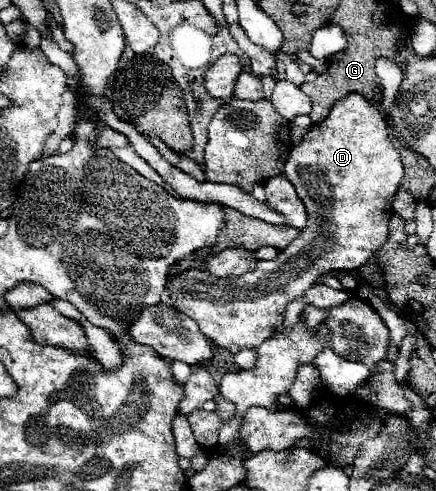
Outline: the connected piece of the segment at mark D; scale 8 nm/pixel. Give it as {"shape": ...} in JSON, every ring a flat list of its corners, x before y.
{"shape":[[353,92,335,102,329,116,323,122,313,124,311,130,303,136,301,144,291,148,283,172,297,188,297,194,303,200,309,216,307,226,301,230,301,236,291,242,291,246,279,252,275,260,259,260,257,268,243,276,221,280,205,270,187,270,173,278,169,284,173,306,193,318,201,332,205,332,205,336,211,338,217,346,227,348,229,344,237,344,239,348,257,348,273,334,273,328,281,324,283,310,291,300,303,298,305,292,323,274,333,270,351,272,363,266,371,256,379,252,381,244,387,240,387,224,393,216,391,202,403,180,403,164,399,150,389,138,385,114,371,100]]}

